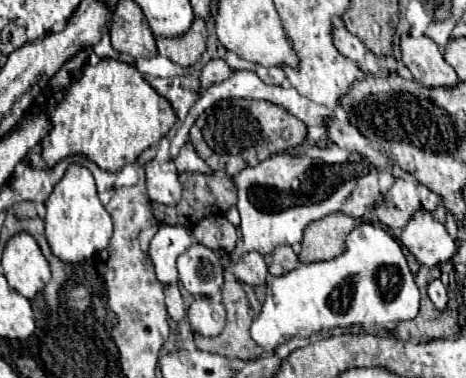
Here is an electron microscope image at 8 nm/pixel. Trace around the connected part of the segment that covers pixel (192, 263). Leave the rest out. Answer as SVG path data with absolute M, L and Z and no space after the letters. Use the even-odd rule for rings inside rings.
M193 244L177 260L179 280L193 296L213 296L223 286L223 268L217 254L203 244Z

